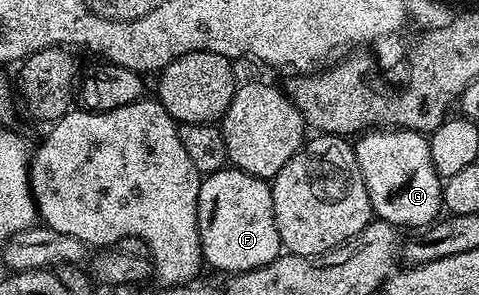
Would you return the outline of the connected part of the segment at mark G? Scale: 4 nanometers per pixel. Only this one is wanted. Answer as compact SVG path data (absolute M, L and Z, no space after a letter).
M375 128L365 131L353 143L353 148L370 197L370 207L381 221L391 222L399 228L426 228L443 213L443 179L432 164L427 135L416 130Z

